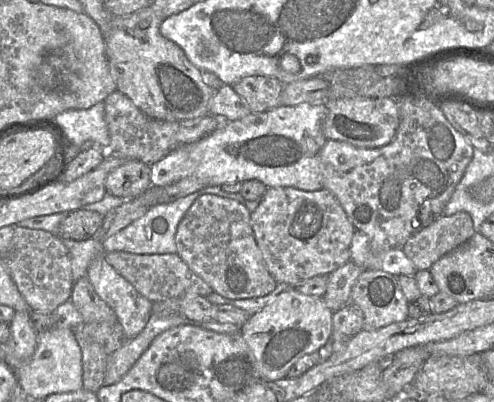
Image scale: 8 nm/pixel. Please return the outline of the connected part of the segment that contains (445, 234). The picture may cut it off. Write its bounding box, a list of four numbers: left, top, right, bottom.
[401,213,475,270]

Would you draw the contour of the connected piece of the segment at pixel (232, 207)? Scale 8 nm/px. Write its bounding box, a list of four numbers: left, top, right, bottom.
[177,194,277,299]

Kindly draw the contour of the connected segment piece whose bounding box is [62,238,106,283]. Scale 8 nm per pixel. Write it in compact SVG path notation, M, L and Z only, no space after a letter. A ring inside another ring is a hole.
M93 238L84 241L70 239L62 241L70 254L73 283L87 276L88 267L96 256L106 254L101 242Z

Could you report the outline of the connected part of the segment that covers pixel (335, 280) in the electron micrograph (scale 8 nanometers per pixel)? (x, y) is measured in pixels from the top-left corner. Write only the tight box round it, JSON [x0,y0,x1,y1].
[321,260,362,312]

